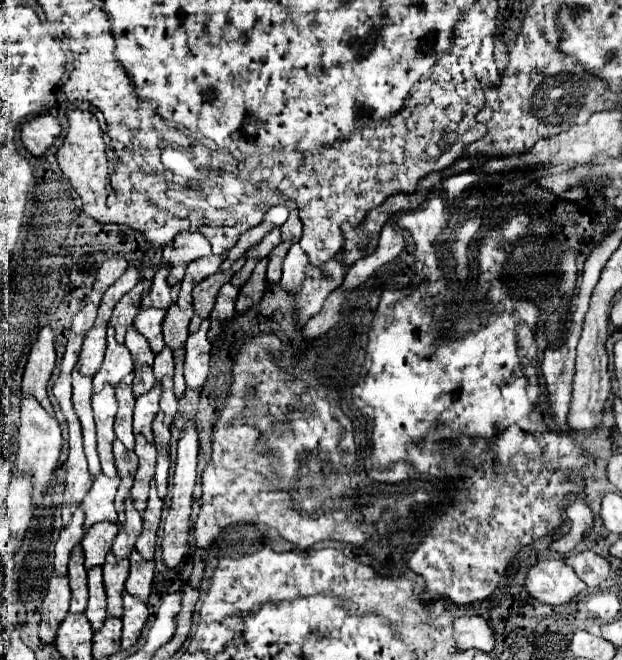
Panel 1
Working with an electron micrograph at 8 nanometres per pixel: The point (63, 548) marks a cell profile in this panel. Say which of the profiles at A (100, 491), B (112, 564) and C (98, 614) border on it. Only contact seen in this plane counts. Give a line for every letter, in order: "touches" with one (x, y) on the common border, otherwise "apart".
A: touches (84, 517)
B: apart
C: apart

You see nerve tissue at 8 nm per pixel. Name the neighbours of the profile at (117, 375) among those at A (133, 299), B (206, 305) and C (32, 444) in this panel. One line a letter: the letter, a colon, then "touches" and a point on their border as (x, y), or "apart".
A: touches (114, 334)
B: apart
C: apart

